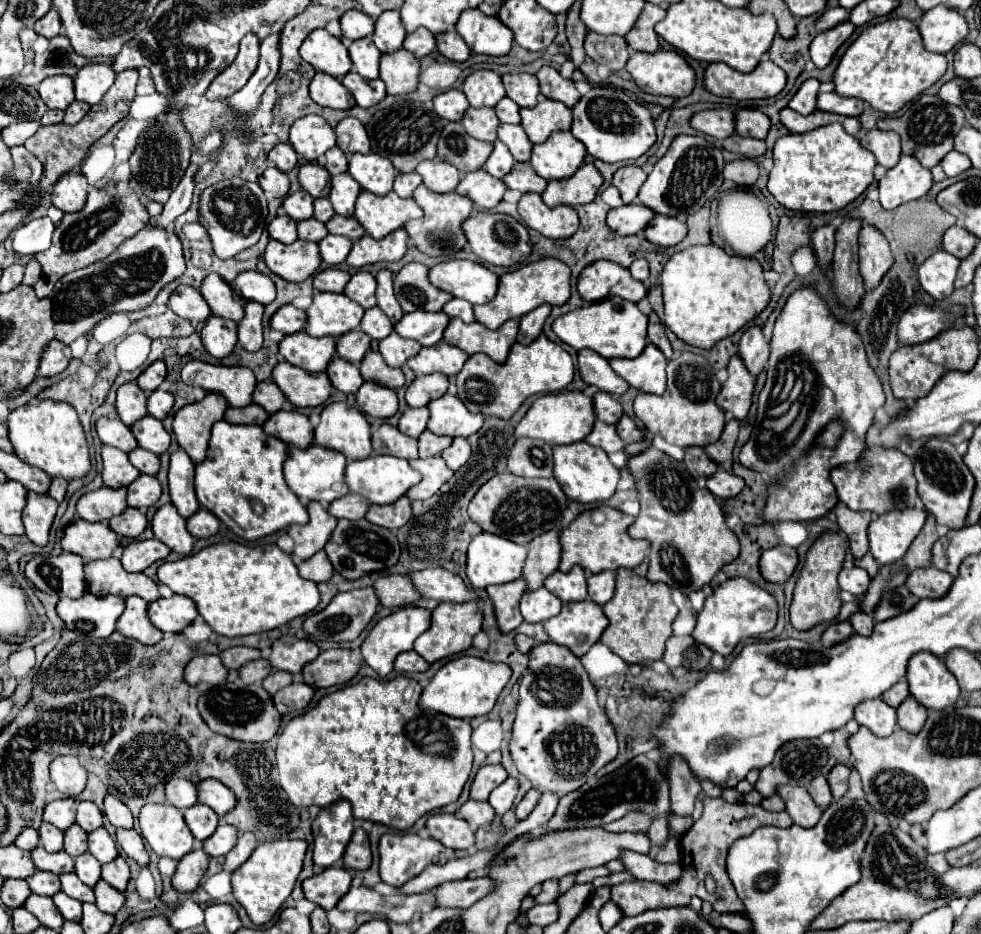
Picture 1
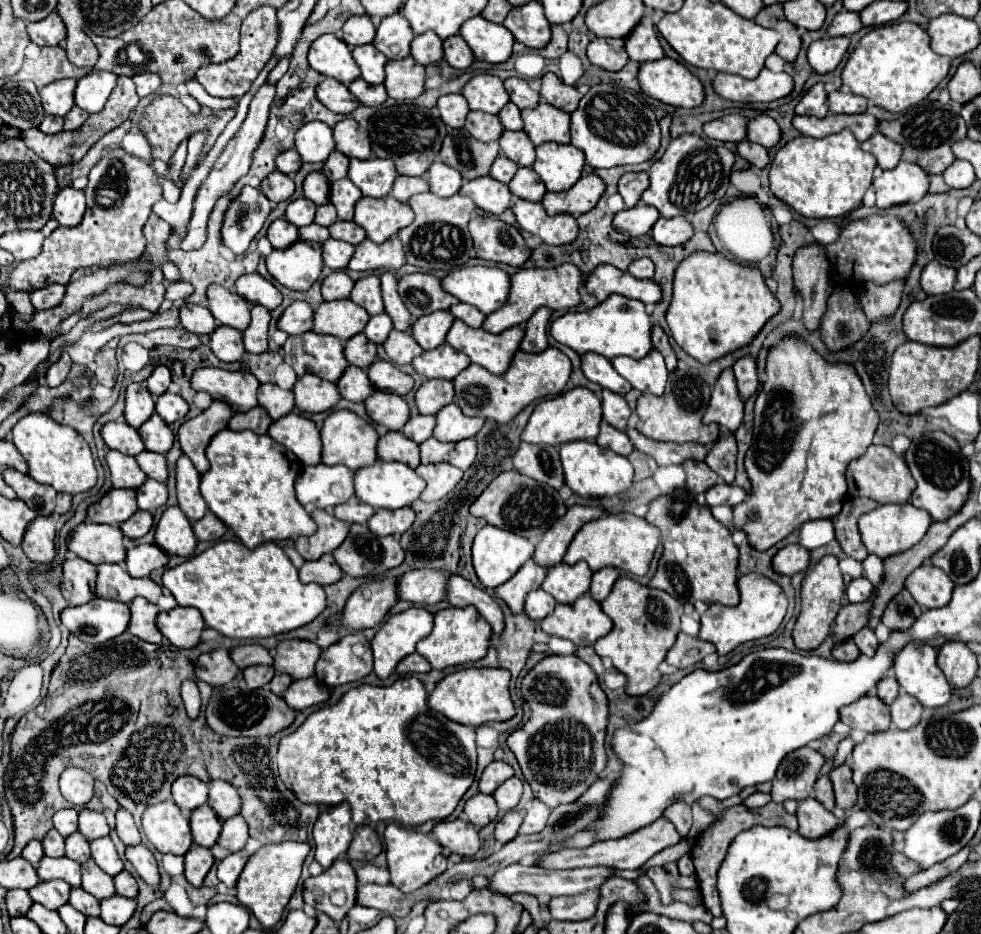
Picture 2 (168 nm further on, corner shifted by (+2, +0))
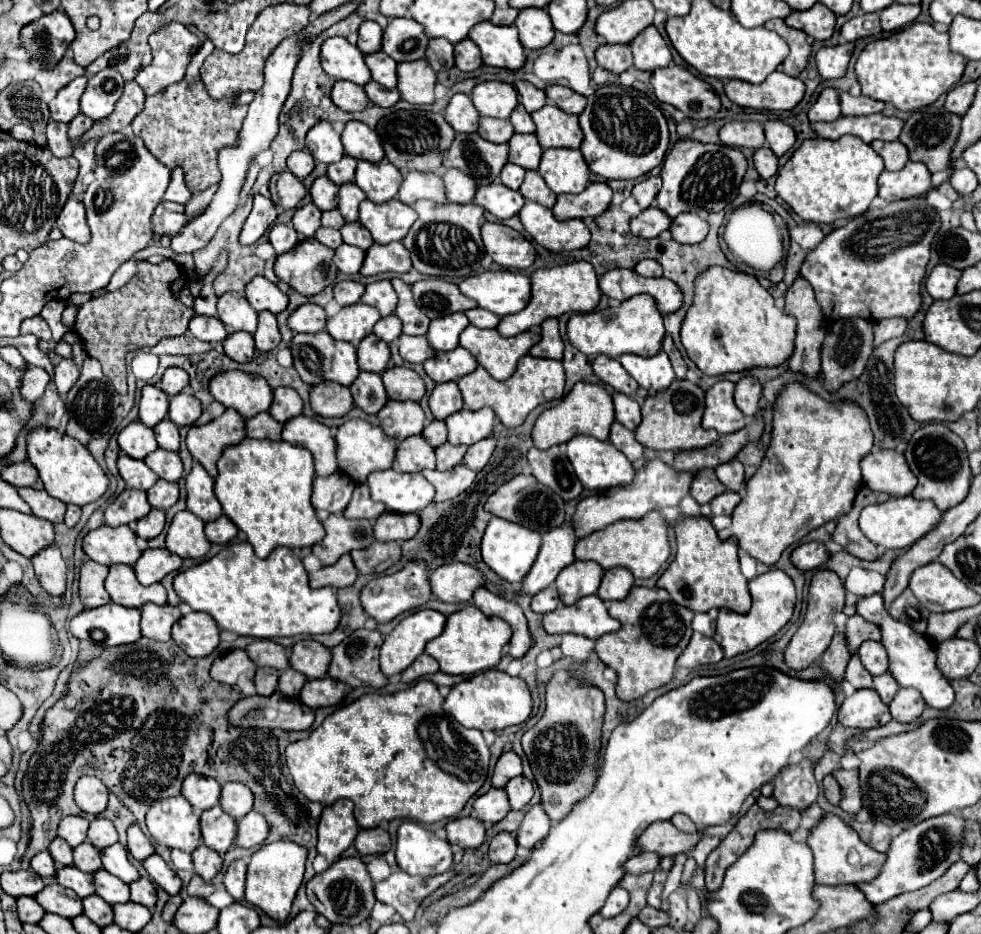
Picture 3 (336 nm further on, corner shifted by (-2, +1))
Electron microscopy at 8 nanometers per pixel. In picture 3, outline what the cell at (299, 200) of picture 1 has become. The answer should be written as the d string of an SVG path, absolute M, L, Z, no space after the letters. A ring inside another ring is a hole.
M305 204L297 208L293 216L293 226L301 236L313 238L315 232L321 228L321 210L315 204Z

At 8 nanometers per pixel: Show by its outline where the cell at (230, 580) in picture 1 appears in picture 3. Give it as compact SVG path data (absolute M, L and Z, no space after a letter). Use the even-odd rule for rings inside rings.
M235 542L211 560L179 572L173 586L177 596L193 610L211 614L221 630L231 630L241 636L331 634L341 622L335 590L331 586L313 590L301 558L291 548L275 548L267 560L261 560L249 542Z

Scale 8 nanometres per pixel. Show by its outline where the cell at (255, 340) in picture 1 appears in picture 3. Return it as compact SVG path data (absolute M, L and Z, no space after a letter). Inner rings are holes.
M271 312L259 314L259 326L257 326L257 332L253 334L253 338L255 338L257 350L269 352L269 350L277 348L277 344L281 342L281 334L277 328L277 320Z

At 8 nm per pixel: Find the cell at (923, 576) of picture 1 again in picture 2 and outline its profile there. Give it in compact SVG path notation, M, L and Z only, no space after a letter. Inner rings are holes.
M927 563L917 567L905 579L905 589L913 595L913 599L923 609L935 609L935 607L947 605L951 601L953 587L955 583L947 577L945 571Z

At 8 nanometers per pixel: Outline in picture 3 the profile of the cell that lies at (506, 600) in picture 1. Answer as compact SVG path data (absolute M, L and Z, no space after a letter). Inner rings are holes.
M565 520L559 528L553 528L551 532L543 534L543 544L539 550L539 556L531 568L531 572L523 580L523 592L525 594L537 594L543 588L551 586L557 578L557 574L569 566L575 556L575 530L571 520Z

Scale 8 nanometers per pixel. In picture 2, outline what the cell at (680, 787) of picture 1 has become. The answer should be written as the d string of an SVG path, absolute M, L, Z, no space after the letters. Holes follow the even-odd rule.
M675 801L675 805L665 809L663 817L669 819L677 827L681 837L687 837L691 829L691 807L689 805L683 805L683 801Z

